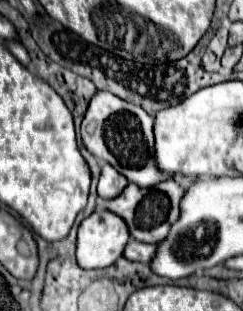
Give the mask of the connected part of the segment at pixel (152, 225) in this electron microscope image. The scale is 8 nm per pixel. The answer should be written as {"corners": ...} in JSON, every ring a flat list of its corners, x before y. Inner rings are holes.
{"corners":[[174,180,158,182,152,188,138,188,136,184,128,184,120,196,106,200,102,206,106,210,110,210,112,214,120,216,128,224,128,232,134,240,156,244,156,242,164,240,172,220,176,220,176,216,180,212,178,204,180,204,182,194,184,194,184,188,180,184,176,184]]}

